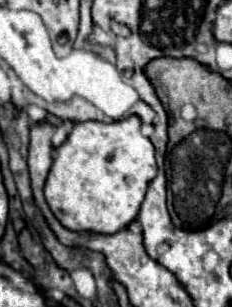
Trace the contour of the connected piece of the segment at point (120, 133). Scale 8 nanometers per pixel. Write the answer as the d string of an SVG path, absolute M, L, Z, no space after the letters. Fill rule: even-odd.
M128 116L118 122L78 122L66 142L56 150L46 180L46 200L56 218L74 232L114 234L138 214L150 180L158 166L152 142L140 132L142 120Z

